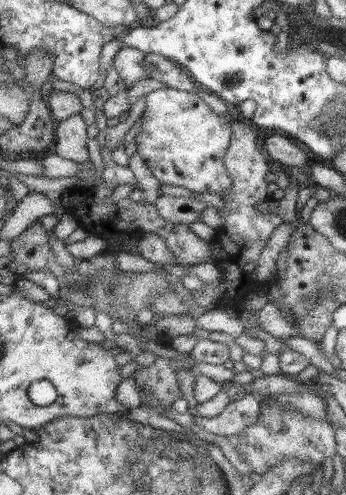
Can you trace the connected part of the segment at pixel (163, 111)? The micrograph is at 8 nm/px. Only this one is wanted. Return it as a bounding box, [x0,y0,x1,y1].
[133,86,232,195]

